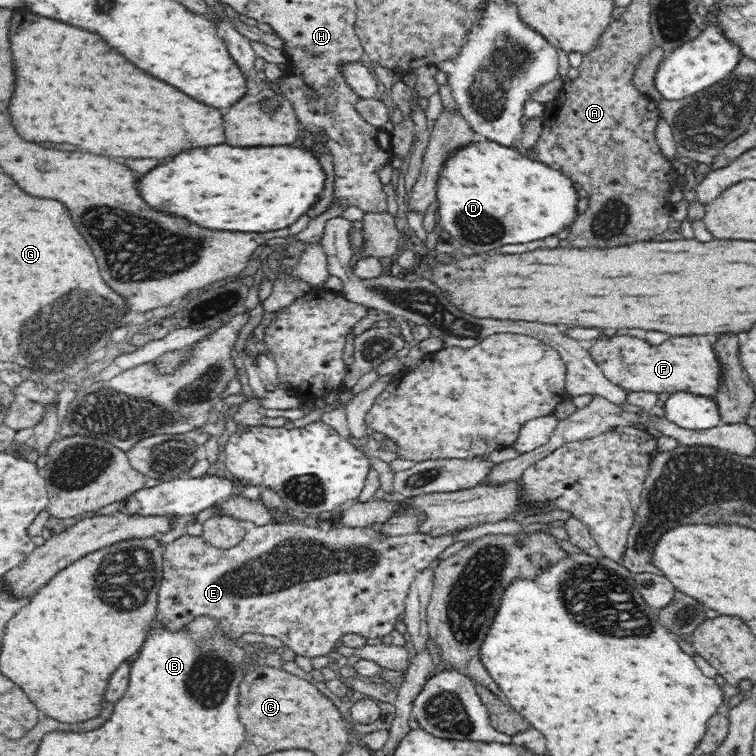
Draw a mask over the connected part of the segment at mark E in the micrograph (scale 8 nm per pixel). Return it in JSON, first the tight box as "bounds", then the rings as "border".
{"bounds":[157,524,461,658],"border":[[[268,524],[264,526],[256,525],[248,530],[244,538],[229,549],[219,549],[208,544],[201,536],[192,536],[186,533],[173,542],[166,544],[162,552],[162,582],[158,588],[157,616],[162,625],[168,629],[177,631],[185,629],[185,626],[196,617],[210,615],[218,621],[218,627],[226,631],[228,637],[236,639],[246,632],[257,632],[264,637],[272,636],[279,638],[286,646],[289,646],[297,655],[314,658],[315,656],[324,656],[336,646],[340,636],[343,634],[359,634],[364,638],[382,638],[394,630],[396,618],[402,614],[405,609],[405,600],[414,580],[415,574],[430,566],[430,562],[438,558],[438,554],[444,552],[448,546],[454,544],[456,536],[461,532],[457,531],[446,533],[437,537],[430,534],[416,533],[402,536],[388,536],[384,533],[375,532],[368,527],[348,527],[338,526],[337,528],[325,531],[311,526],[294,524]]]}

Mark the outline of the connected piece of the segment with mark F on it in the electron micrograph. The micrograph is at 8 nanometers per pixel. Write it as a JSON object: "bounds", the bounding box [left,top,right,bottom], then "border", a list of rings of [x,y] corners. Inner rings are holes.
{"bounds":[587,334,722,398],"border":[[[611,334],[599,338],[587,351],[602,369],[606,379],[630,392],[690,392],[696,396],[714,398],[722,382],[720,367],[712,336],[669,336],[662,344],[653,345],[642,337],[630,334]]]}

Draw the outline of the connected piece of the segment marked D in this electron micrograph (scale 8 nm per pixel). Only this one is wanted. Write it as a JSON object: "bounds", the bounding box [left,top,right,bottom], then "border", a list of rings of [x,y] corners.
{"bounds":[437,141,580,252],"border":[[[492,141],[473,142],[455,150],[442,165],[437,182],[438,224],[474,252],[488,252],[510,242],[522,244],[546,238],[565,226],[570,227],[576,218],[580,218],[576,214],[576,204],[580,199],[576,193],[574,182],[546,163],[522,156],[512,147]]]}

